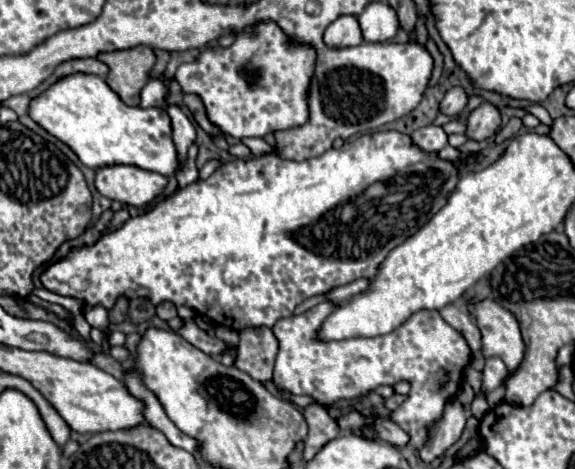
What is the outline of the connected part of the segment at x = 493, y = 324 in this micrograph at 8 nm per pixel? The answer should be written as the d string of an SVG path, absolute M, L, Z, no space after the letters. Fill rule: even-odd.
M490 298L470 314L476 318L476 324L482 332L484 356L500 356L508 368L506 378L512 376L520 368L526 352L520 324L514 314Z

